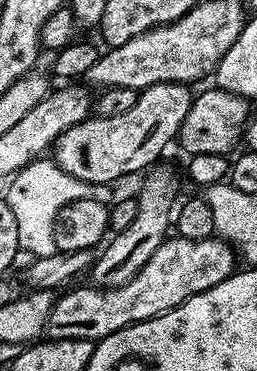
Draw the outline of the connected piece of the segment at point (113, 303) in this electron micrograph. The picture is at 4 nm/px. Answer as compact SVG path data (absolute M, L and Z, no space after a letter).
M182 236L167 238L159 250L147 258L143 270L139 270L131 282L118 288L73 286L62 291L62 296L53 301L47 325L48 339L102 340L104 336L115 334L141 320L150 320L172 308L178 308L187 298L203 290L211 290L211 286L219 286L219 282L233 275L238 264L239 257L233 245L223 239L188 240Z

